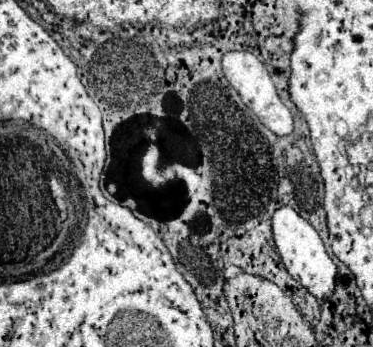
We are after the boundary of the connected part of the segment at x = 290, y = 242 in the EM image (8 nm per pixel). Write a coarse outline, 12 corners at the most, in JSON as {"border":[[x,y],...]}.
{"border":[[292,207],[272,231],[288,273],[320,303],[330,299],[336,265]]}

